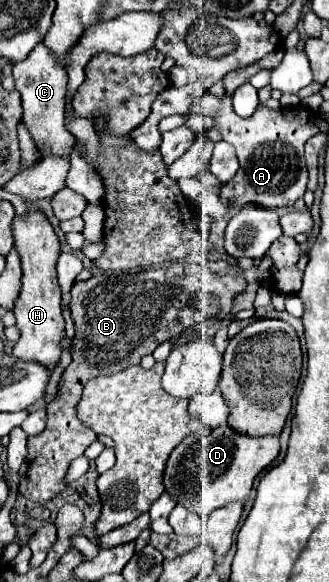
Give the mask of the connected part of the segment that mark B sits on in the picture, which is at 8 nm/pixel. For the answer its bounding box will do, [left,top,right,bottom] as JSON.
[20,263,246,505]

